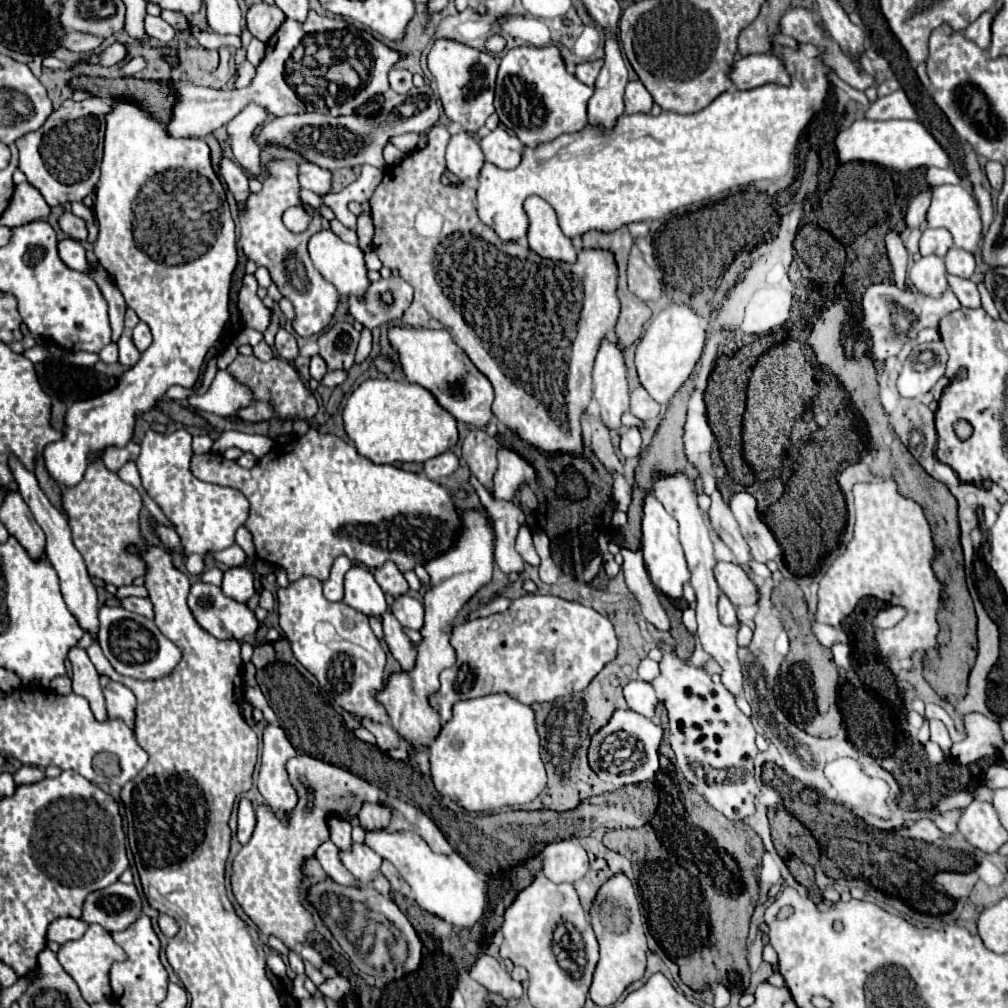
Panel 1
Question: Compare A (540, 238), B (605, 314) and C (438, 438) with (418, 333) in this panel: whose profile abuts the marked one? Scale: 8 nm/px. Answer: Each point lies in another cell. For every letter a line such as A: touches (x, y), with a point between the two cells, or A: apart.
A: apart
B: touches (473, 364)
C: touches (433, 398)

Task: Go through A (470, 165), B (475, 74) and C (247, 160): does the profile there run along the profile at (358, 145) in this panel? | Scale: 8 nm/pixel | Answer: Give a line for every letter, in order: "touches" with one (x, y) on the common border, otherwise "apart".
A: apart
B: touches (438, 98)
C: touches (255, 140)

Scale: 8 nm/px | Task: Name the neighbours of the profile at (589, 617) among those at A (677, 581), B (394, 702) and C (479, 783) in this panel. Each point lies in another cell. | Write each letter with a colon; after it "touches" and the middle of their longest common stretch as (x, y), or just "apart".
A: apart
B: touches (438, 678)
C: touches (487, 694)

